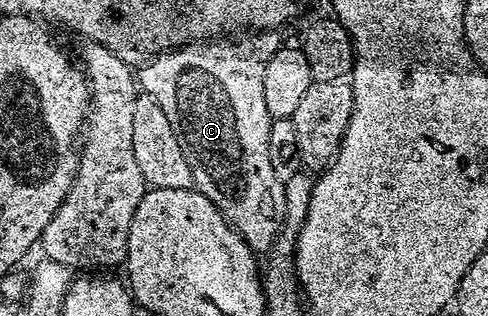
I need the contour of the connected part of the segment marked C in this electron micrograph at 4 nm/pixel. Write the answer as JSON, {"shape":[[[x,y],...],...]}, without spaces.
{"shape":[[[254,31],[242,35],[239,41],[210,39],[205,43],[183,44],[150,58],[137,70],[136,81],[141,92],[159,105],[175,133],[179,149],[191,169],[193,188],[203,193],[230,222],[234,232],[244,238],[255,254],[265,254],[280,232],[280,201],[274,198],[274,188],[280,183],[272,175],[268,163],[268,135],[272,119],[264,107],[264,67],[280,48],[279,34],[274,31]]]}

